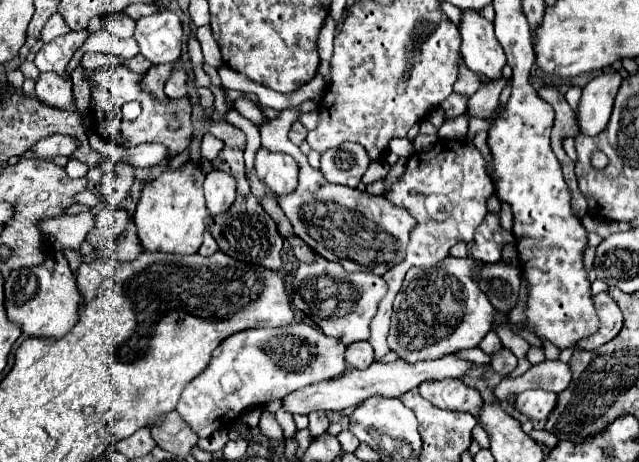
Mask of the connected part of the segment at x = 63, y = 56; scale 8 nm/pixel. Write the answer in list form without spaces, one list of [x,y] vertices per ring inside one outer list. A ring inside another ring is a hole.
[[[74,31],[74,33],[68,33],[64,37],[58,37],[50,43],[44,43],[44,47],[36,53],[36,59],[34,59],[34,65],[42,71],[42,73],[58,73],[62,79],[68,79],[70,81],[70,73],[66,71],[70,59],[74,57],[76,49],[82,47],[82,43],[88,39],[88,31]]]

